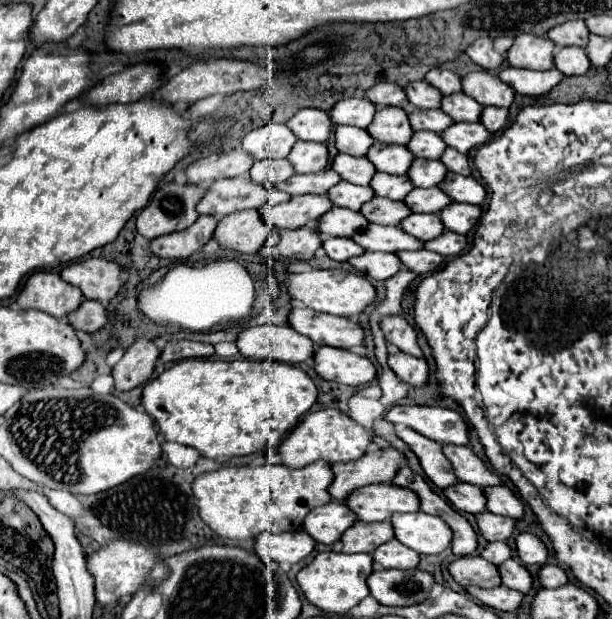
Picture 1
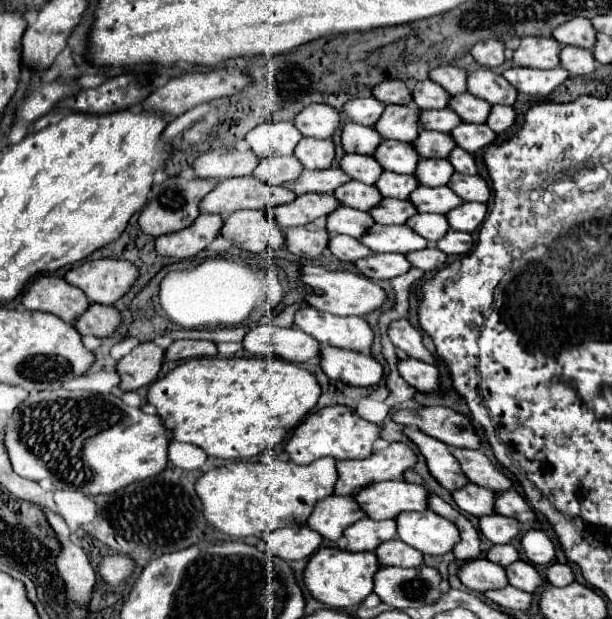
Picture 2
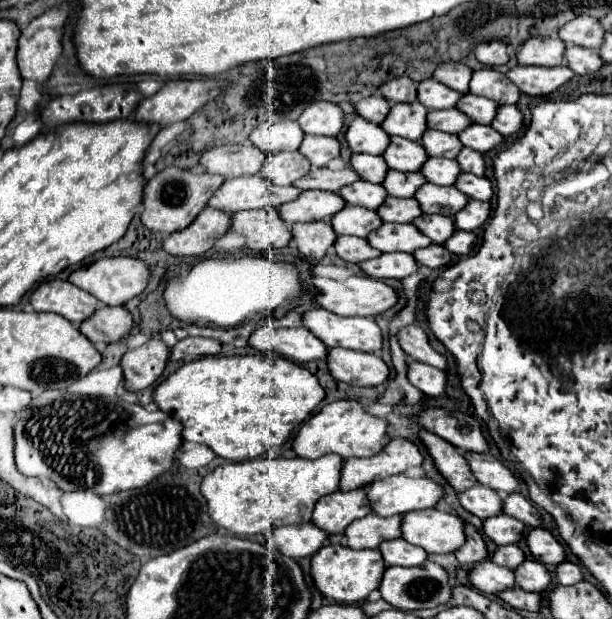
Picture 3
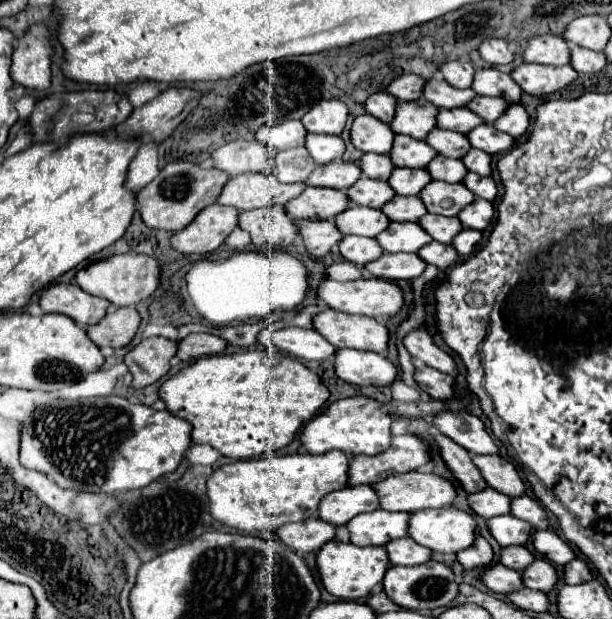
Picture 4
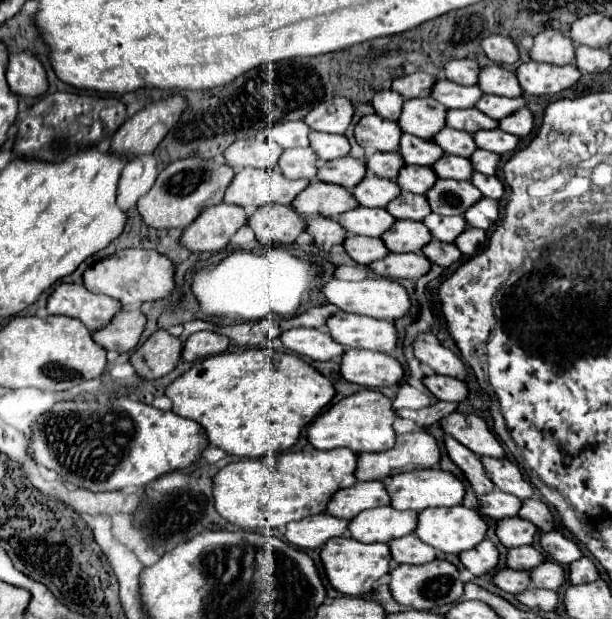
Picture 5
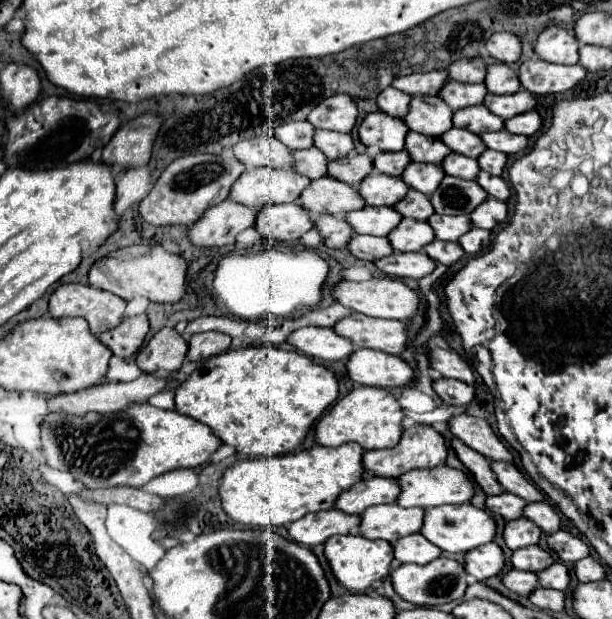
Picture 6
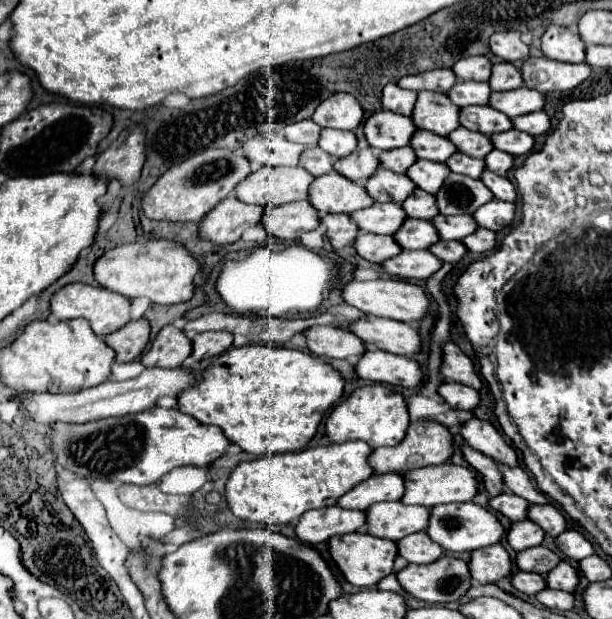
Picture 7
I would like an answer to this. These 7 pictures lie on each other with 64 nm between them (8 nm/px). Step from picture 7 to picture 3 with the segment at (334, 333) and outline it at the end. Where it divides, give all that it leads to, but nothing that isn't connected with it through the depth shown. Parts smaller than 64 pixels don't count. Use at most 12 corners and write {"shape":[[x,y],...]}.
{"shape":[[260,326],[248,346],[294,362],[326,356],[306,328]]}

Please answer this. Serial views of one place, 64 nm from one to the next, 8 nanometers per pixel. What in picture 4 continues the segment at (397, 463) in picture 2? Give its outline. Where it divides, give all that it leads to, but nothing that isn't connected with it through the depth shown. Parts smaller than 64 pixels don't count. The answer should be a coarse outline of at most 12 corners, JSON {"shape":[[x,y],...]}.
{"shape":[[412,434],[392,438],[386,452],[354,456],[348,486],[376,484],[430,460]]}

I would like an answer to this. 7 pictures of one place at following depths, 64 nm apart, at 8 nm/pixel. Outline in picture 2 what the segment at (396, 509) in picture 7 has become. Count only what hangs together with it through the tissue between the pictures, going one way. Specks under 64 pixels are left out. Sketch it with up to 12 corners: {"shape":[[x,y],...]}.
{"shape":[[362,518],[344,530],[348,552],[396,538],[396,520]]}

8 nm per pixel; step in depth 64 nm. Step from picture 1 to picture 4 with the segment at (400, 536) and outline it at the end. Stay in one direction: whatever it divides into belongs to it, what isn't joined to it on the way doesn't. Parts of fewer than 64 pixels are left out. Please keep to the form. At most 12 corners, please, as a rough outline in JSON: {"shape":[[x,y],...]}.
{"shape":[[450,506],[412,512],[408,536],[432,552],[460,552],[476,522]]}

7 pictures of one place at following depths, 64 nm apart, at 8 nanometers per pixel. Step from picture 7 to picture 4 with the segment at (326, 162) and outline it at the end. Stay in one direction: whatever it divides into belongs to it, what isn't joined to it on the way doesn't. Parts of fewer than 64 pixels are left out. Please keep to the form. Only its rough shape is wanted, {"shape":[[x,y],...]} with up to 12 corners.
{"shape":[[306,148],[274,156],[272,178],[304,182],[314,168]]}

